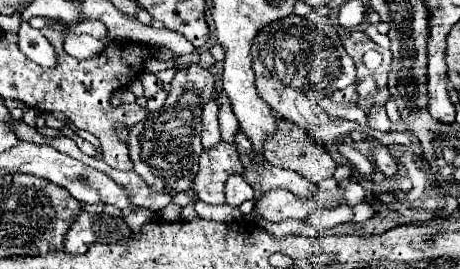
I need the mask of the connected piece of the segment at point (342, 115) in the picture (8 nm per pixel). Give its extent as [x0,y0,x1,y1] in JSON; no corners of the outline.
[321,97,366,125]

